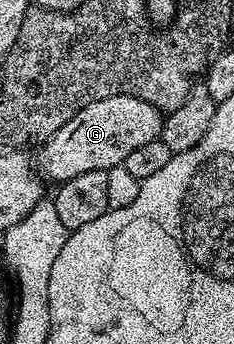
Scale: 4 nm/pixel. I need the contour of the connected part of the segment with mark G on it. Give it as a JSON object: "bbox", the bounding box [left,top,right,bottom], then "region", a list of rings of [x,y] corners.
{"bbox":[38,95,163,182],"region":[[[120,95],[111,96],[107,99],[95,100],[94,103],[87,104],[82,111],[78,111],[69,119],[66,124],[51,134],[38,157],[38,167],[41,174],[53,182],[69,181],[75,175],[80,175],[85,171],[110,170],[114,166],[123,165],[126,157],[137,147],[142,147],[145,143],[150,143],[159,138],[163,129],[163,114],[161,110],[153,107],[149,101],[138,99],[136,96]]]}

